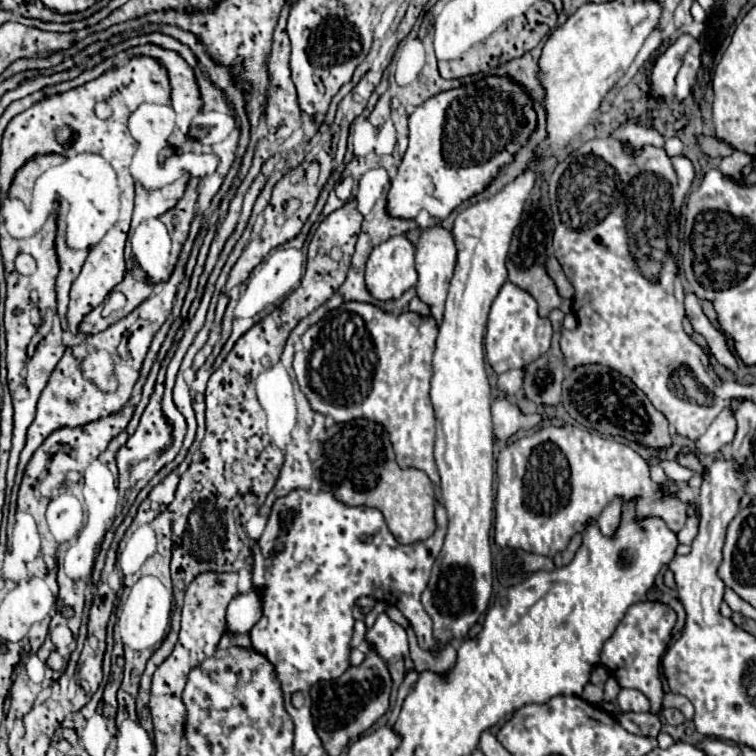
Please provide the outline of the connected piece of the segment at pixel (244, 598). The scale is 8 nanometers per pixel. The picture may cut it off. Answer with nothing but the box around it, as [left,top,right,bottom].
[226,588,262,632]

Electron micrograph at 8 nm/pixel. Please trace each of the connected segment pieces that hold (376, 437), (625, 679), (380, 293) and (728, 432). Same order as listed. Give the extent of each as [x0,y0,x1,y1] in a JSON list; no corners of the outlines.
[[310,420,436,544],[602,602,676,714],[366,236,416,300],[696,410,736,454]]

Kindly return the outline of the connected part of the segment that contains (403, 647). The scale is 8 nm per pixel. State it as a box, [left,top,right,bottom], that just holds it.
[366,614,408,660]

